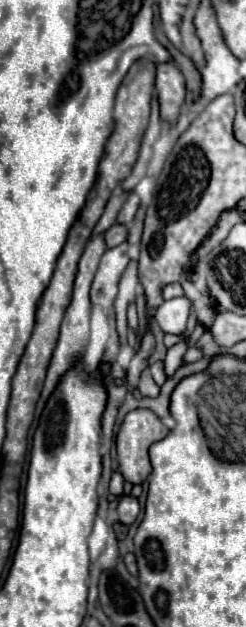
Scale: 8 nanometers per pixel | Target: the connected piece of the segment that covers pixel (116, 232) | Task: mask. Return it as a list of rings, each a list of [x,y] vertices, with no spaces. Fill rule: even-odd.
[[[115,224],[115,226],[111,226],[105,232],[105,244],[107,244],[107,248],[119,246],[123,240],[127,240],[127,226],[123,226],[123,224]]]

